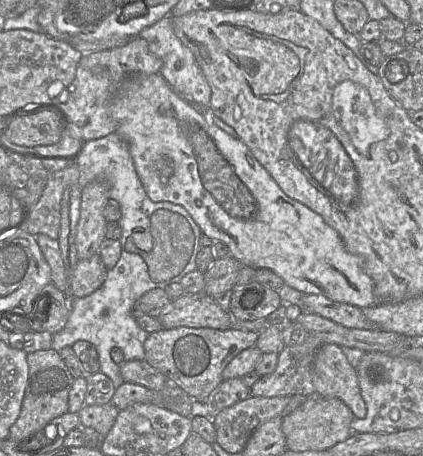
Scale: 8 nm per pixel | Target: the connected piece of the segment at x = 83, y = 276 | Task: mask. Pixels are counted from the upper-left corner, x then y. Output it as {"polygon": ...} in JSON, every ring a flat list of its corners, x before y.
{"polygon":[[100,254,78,260,70,276,70,297,83,298,98,290,105,282,107,272]]}

